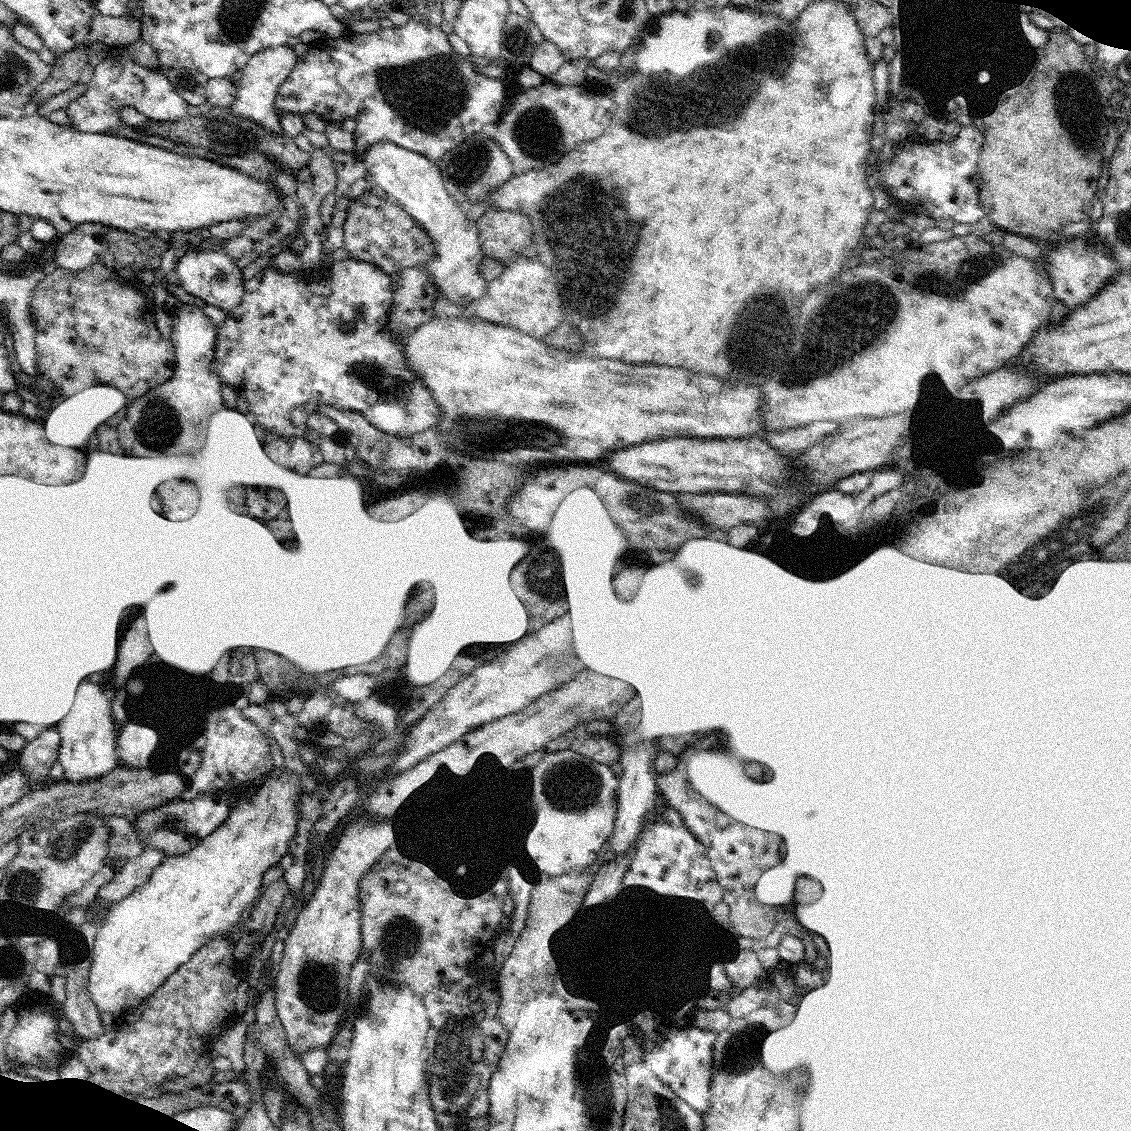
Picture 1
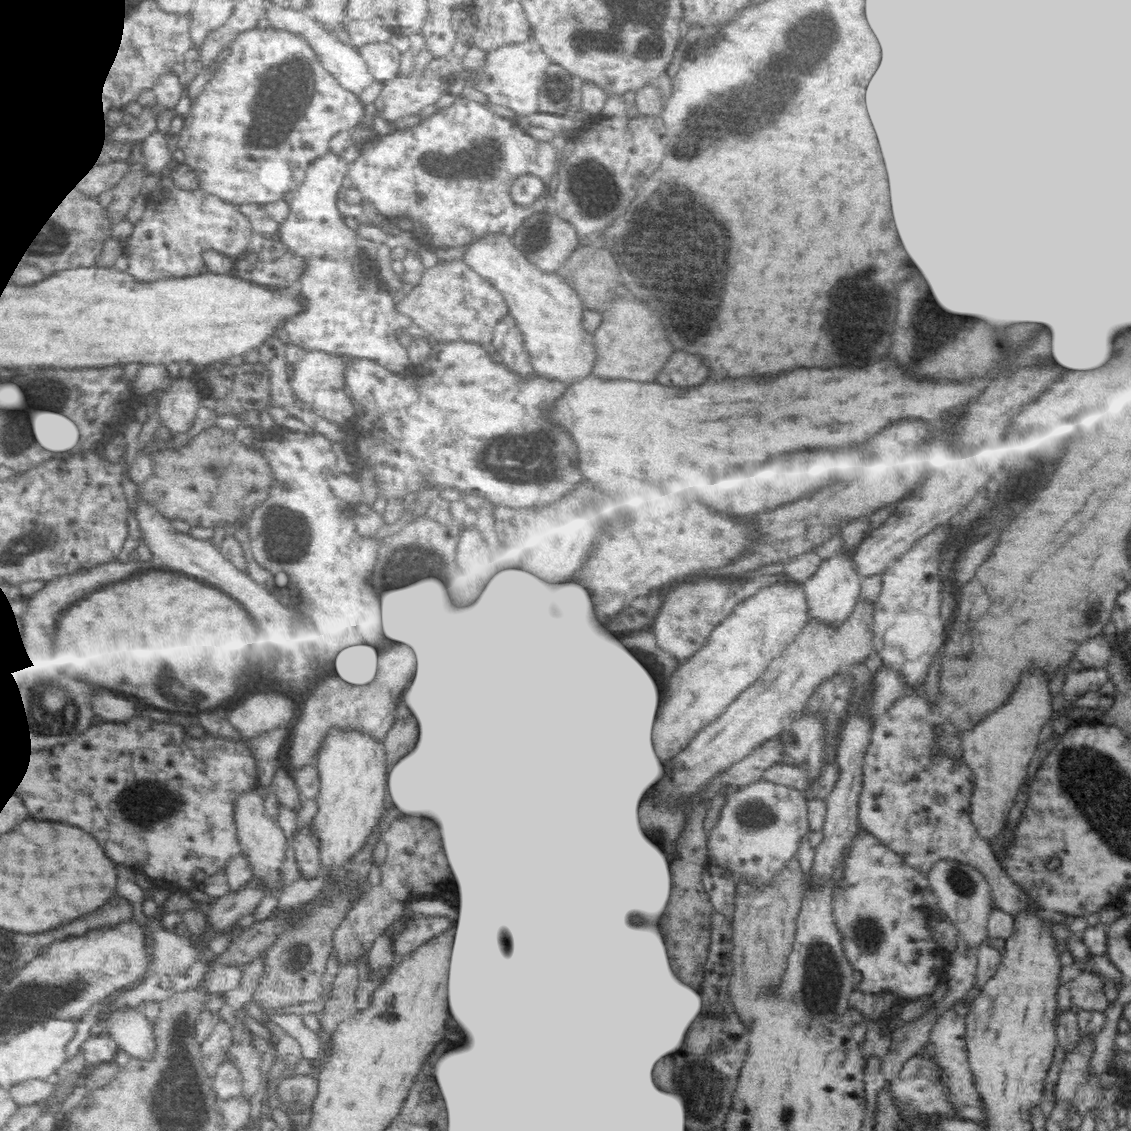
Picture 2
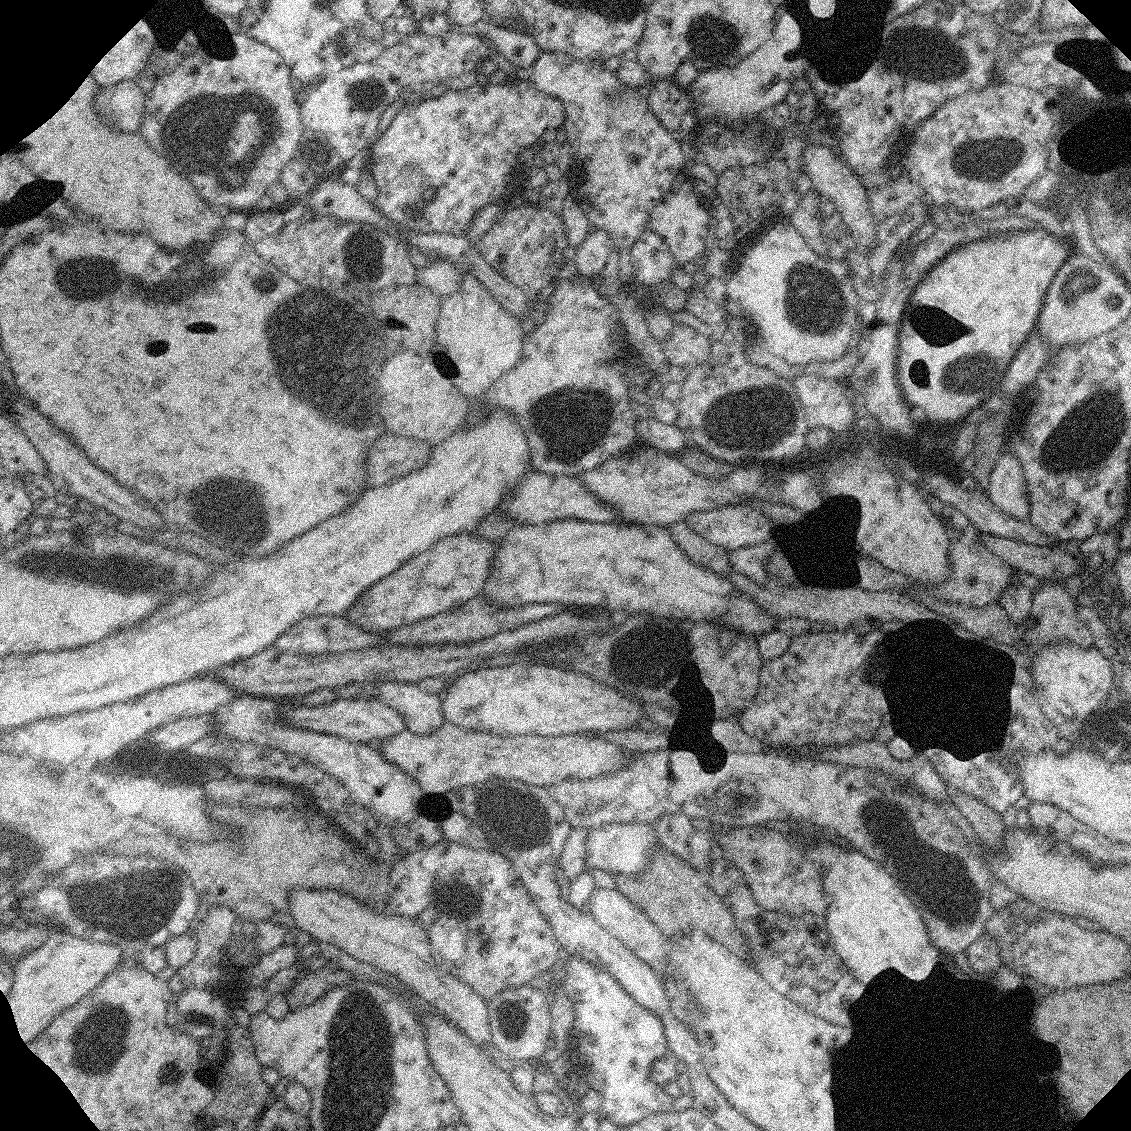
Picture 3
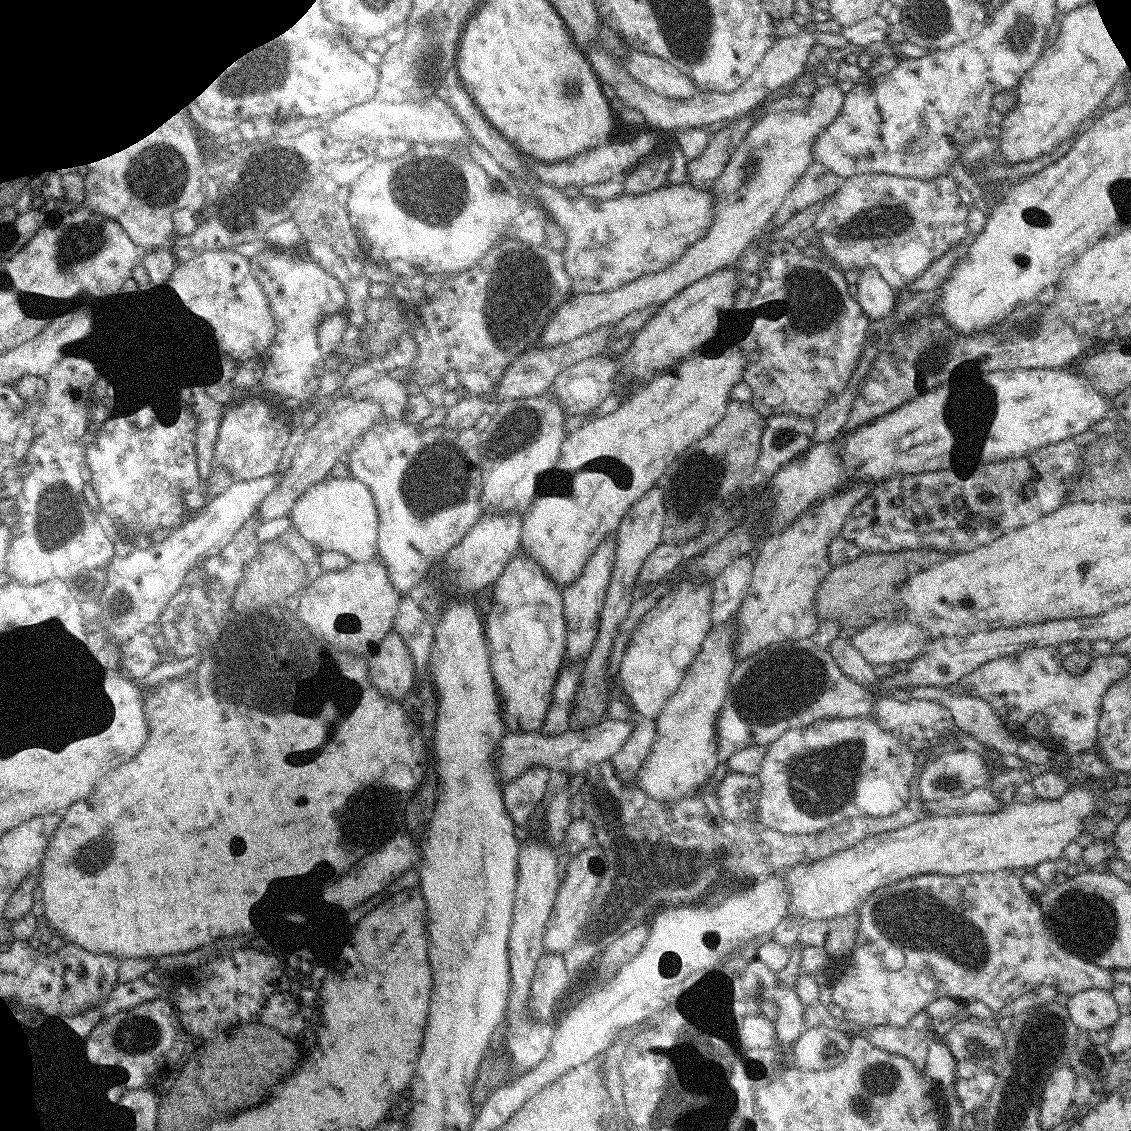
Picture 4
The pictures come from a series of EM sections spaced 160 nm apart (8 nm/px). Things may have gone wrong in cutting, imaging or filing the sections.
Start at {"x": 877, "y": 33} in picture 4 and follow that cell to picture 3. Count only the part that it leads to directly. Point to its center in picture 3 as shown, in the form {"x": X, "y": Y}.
{"x": 1128, "y": 571}

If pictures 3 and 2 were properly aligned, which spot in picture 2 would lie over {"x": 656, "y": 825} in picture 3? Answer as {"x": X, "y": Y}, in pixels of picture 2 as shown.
{"x": 728, "y": 818}

